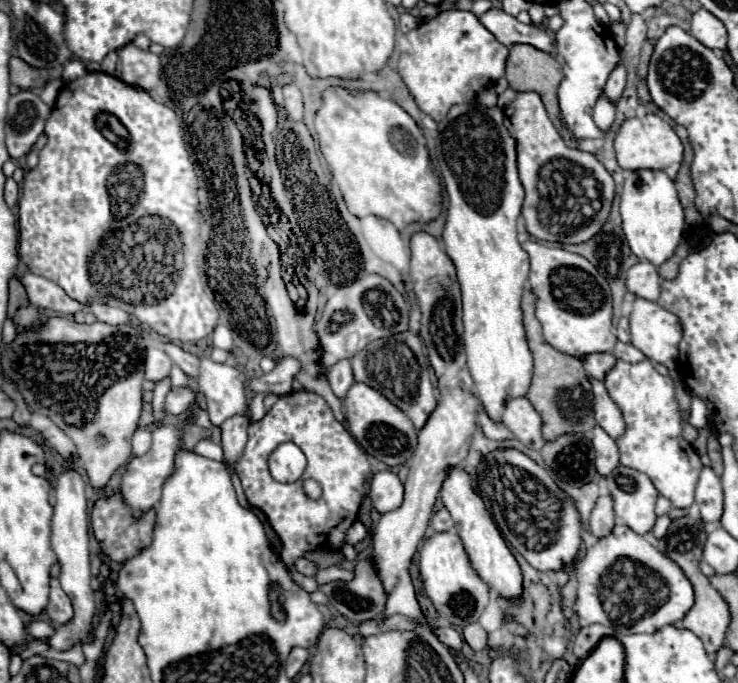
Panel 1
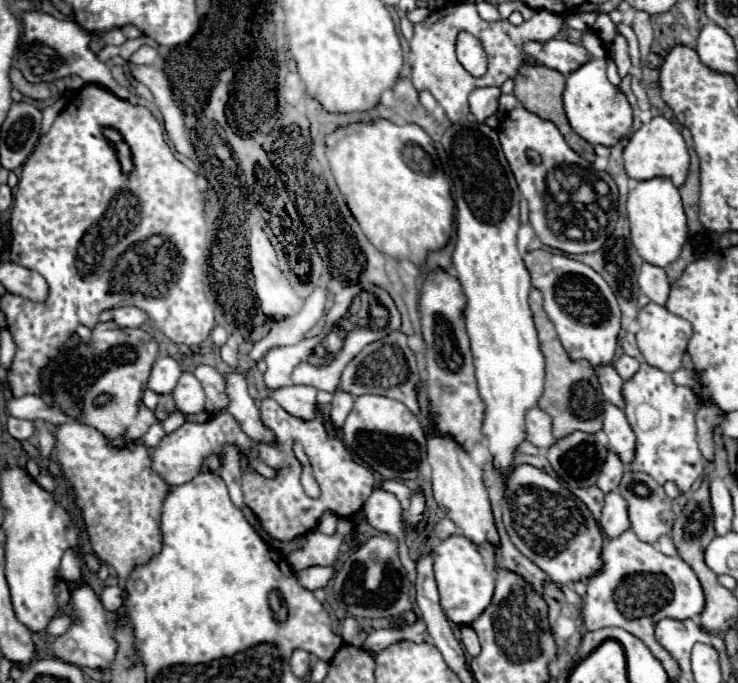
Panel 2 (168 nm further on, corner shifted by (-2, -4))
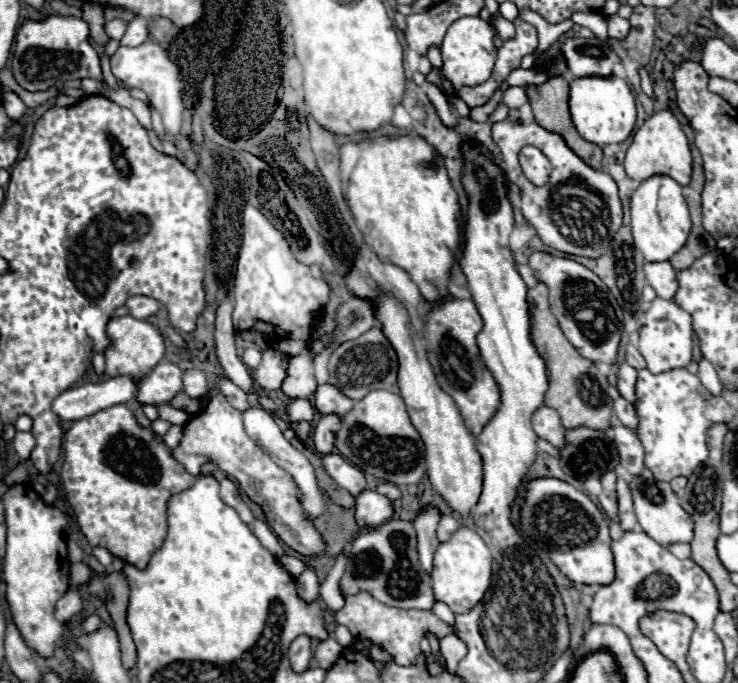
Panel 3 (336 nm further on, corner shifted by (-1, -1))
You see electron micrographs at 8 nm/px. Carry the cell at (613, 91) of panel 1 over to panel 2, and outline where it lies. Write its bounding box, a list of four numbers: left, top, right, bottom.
[612,33,630,77]

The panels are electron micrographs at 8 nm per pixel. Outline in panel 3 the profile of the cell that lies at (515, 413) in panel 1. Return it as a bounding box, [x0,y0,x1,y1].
[531,406,565,448]

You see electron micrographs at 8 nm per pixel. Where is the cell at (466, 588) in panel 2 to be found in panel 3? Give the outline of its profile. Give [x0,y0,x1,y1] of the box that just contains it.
[431,526,491,614]

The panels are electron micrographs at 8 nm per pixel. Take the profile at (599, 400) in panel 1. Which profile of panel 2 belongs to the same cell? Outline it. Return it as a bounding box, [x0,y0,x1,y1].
[604,405,636,465]

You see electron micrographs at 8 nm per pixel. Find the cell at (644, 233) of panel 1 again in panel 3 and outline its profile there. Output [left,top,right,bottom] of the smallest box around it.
[631,174,691,262]

